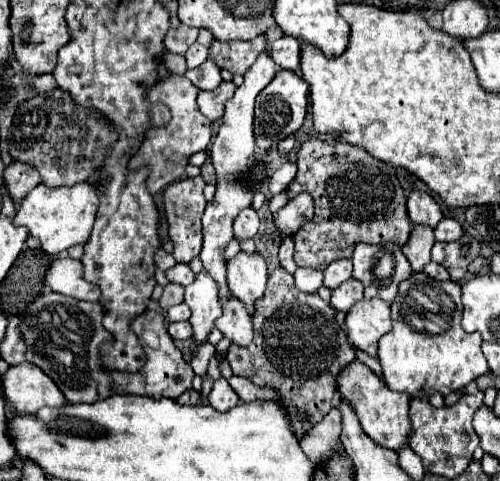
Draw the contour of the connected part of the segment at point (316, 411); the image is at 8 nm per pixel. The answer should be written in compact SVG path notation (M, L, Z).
M275 268L267 280L263 298L255 304L253 342L245 348L231 346L227 352L227 362L235 376L279 392L279 402L285 412L291 412L287 418L297 440L307 434L303 418L315 426L331 410L337 374L355 360L355 350L349 342L345 346L345 330L337 324L333 314L329 302L321 300L317 294L299 292L293 284L293 276L283 268Z

